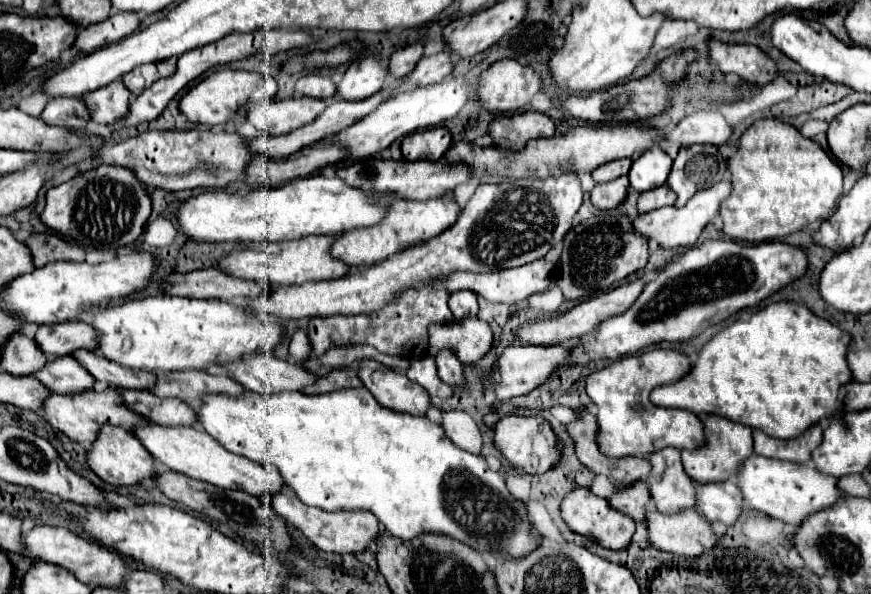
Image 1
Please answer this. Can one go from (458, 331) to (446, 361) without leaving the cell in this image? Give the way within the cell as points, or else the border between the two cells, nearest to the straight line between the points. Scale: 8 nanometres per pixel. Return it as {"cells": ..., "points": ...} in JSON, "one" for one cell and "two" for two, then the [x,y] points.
{"cells":"two","points":[[435,357],[442,349],[449,349],[455,353],[455,356],[457,356],[457,358],[464,365]]}

